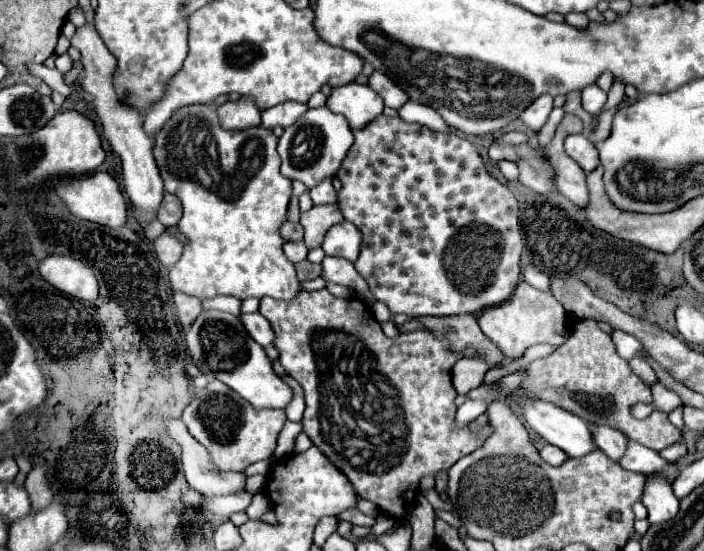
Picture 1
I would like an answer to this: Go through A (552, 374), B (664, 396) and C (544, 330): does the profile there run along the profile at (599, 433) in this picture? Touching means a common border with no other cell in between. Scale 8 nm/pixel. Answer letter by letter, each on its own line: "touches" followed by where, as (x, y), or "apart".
A: touches (612, 428)
B: apart
C: apart

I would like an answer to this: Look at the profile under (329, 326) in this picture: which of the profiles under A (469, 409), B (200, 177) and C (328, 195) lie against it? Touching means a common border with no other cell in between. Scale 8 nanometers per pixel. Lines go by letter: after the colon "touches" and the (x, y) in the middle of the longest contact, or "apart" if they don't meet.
A: touches (454, 421)
B: touches (280, 298)
C: apart

